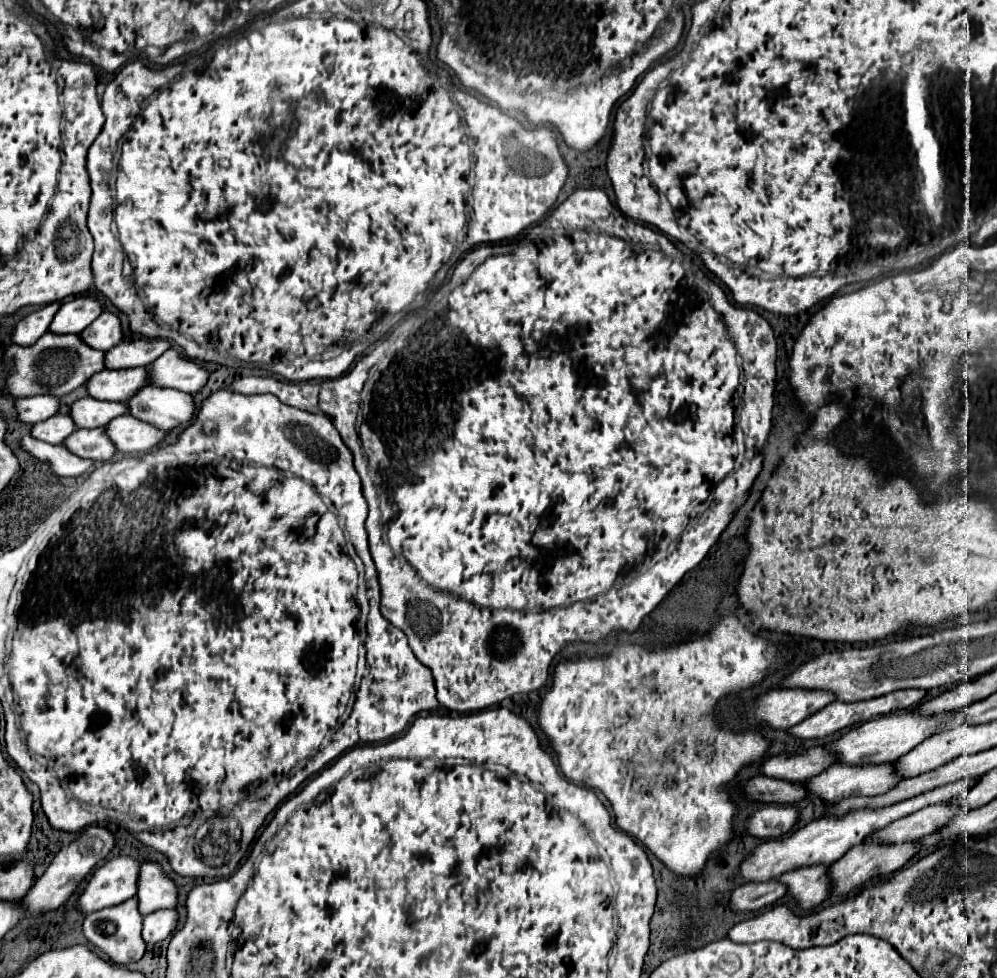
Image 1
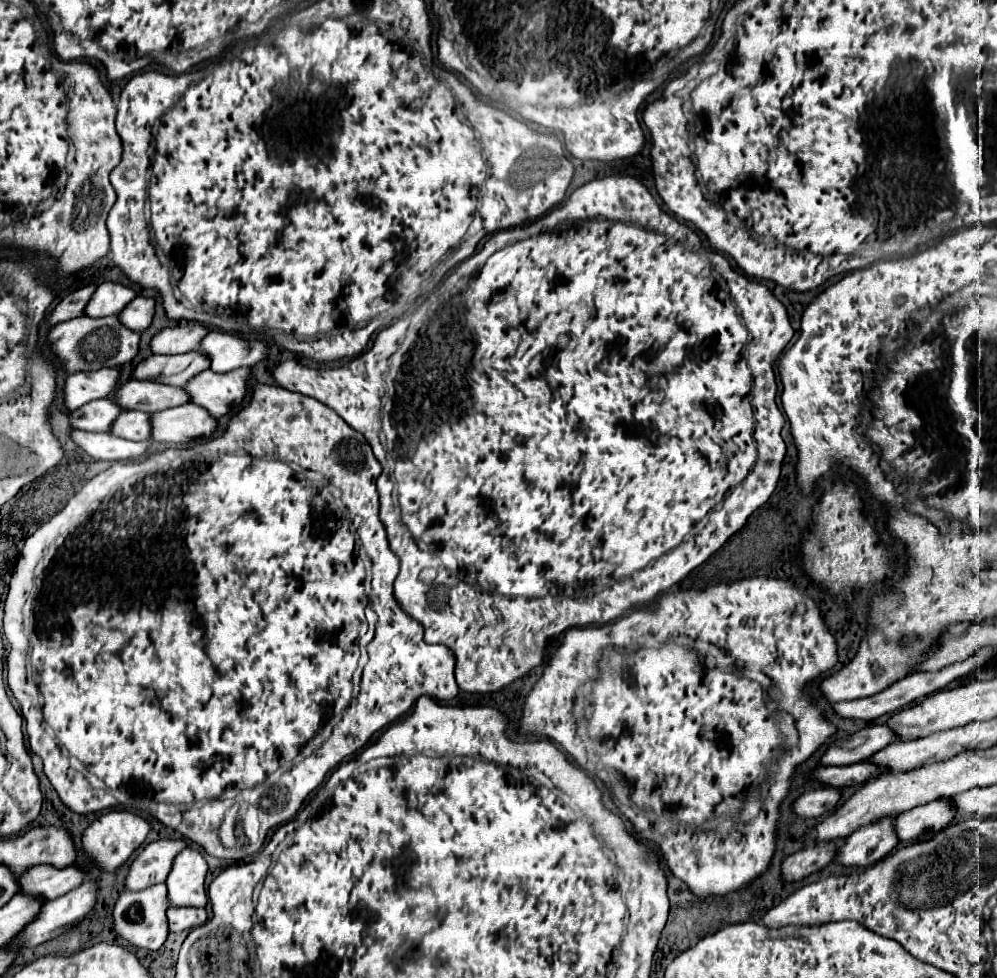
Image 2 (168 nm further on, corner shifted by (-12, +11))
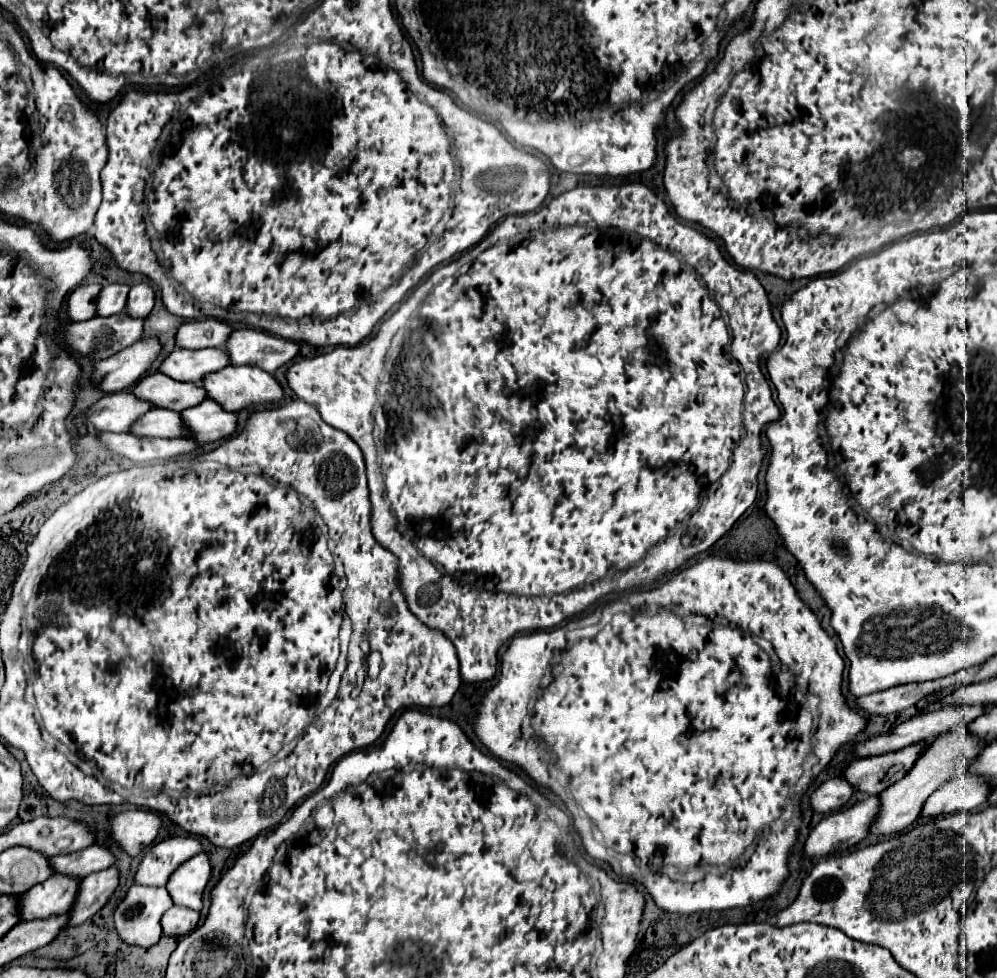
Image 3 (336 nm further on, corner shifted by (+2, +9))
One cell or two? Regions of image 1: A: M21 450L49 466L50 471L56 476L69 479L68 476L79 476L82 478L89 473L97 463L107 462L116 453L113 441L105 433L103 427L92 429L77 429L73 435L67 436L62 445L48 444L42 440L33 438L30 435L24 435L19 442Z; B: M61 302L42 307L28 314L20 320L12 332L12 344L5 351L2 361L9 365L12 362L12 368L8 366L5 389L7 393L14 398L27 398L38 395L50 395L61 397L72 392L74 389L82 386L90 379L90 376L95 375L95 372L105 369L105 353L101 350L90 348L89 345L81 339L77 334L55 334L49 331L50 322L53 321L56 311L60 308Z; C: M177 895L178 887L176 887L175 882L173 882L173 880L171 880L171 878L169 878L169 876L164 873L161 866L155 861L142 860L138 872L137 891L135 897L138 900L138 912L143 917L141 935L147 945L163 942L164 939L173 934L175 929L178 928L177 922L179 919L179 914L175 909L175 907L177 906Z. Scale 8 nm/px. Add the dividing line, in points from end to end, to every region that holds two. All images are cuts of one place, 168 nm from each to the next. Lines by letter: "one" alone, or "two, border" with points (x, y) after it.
A: two, border (62, 445), (75, 455), (91, 459), (96, 463)
B: two, border (48, 331), (30, 345), (12, 343)
C: two, border (174, 909), (160, 908), (147, 913), (143, 917)

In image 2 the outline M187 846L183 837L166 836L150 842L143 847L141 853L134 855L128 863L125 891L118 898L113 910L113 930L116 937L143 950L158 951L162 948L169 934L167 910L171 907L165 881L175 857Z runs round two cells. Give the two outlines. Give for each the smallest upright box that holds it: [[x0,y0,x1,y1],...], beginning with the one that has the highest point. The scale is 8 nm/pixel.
[[125,837,187,891],[113,883,171,951]]

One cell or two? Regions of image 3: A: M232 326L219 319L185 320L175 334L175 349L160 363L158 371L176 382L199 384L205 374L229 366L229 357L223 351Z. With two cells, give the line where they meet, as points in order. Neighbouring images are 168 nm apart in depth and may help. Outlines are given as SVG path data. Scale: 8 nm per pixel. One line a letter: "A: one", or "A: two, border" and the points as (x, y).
A: two, border (175, 348), (199, 348), (222, 348)

